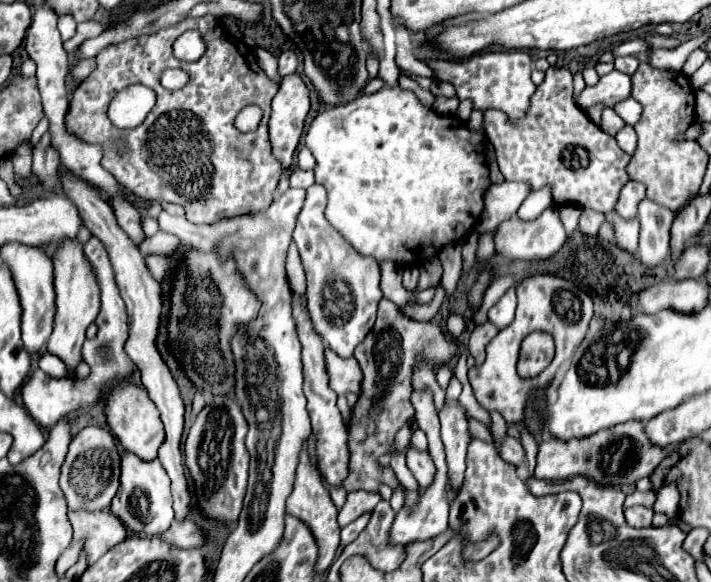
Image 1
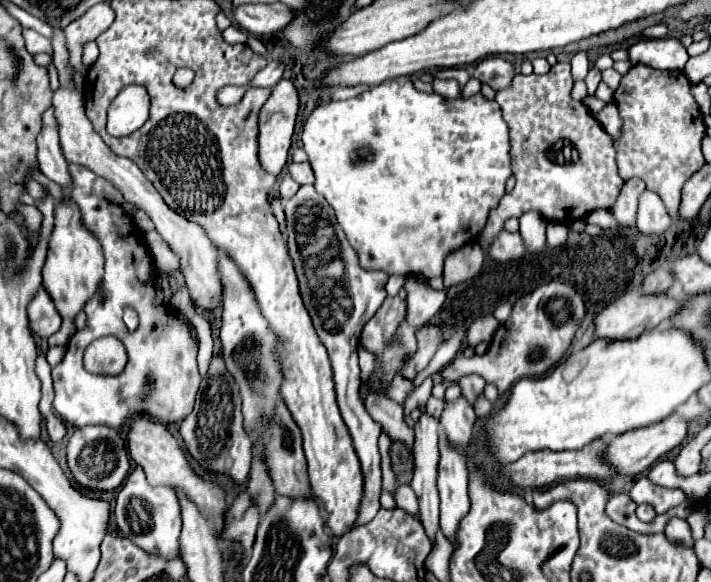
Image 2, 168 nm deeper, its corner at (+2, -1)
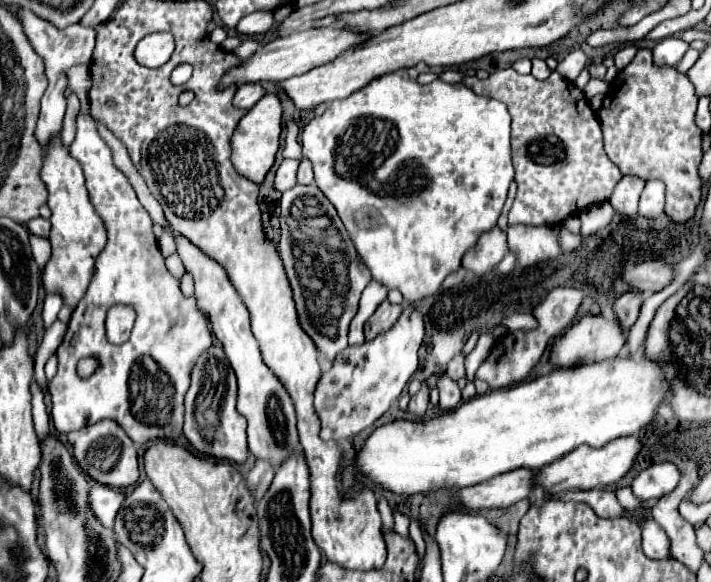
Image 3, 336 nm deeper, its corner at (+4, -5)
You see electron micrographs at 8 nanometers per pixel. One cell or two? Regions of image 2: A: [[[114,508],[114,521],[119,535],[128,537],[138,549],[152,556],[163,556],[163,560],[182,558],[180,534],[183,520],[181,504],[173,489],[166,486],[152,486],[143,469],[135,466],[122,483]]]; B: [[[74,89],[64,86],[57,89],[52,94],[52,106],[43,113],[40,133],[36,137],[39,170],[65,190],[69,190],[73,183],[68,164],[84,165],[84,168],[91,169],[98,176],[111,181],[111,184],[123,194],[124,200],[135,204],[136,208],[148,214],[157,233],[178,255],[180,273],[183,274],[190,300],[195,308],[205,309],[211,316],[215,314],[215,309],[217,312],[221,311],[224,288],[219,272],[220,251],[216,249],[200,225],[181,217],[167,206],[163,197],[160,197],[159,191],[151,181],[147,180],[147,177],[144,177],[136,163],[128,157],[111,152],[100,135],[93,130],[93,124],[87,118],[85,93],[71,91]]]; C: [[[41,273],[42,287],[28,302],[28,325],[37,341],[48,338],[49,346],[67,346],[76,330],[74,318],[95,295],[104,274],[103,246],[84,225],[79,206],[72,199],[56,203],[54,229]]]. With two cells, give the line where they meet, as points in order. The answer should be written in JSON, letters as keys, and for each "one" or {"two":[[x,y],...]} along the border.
{"A":"one","B":{"two":[[53,106],[53,114],[58,125],[57,134],[60,148],[68,163]]},"C":{"two":[[42,287],[45,289],[61,318],[60,327],[48,338]]}}

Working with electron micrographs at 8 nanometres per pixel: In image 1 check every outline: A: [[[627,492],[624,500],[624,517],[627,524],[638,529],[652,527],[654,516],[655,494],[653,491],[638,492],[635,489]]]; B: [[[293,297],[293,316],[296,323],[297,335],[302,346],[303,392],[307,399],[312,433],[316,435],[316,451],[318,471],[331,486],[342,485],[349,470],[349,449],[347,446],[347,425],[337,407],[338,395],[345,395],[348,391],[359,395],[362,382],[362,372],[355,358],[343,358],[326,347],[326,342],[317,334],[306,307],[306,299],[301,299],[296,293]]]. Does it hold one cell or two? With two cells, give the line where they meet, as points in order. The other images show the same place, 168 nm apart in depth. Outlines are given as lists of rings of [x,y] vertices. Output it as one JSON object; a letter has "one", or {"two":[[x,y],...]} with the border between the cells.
{"A":{"two":[[624,508],[635,504],[651,508]]},"B":{"two":[[326,347],[323,351],[323,358],[328,385],[338,394]]}}

